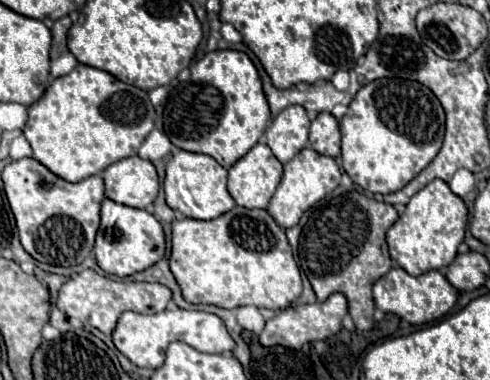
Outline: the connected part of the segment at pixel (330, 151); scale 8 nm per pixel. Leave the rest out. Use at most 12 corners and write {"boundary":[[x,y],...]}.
{"boundary":[[318,113],[310,125],[310,147],[340,155],[338,121]]}

